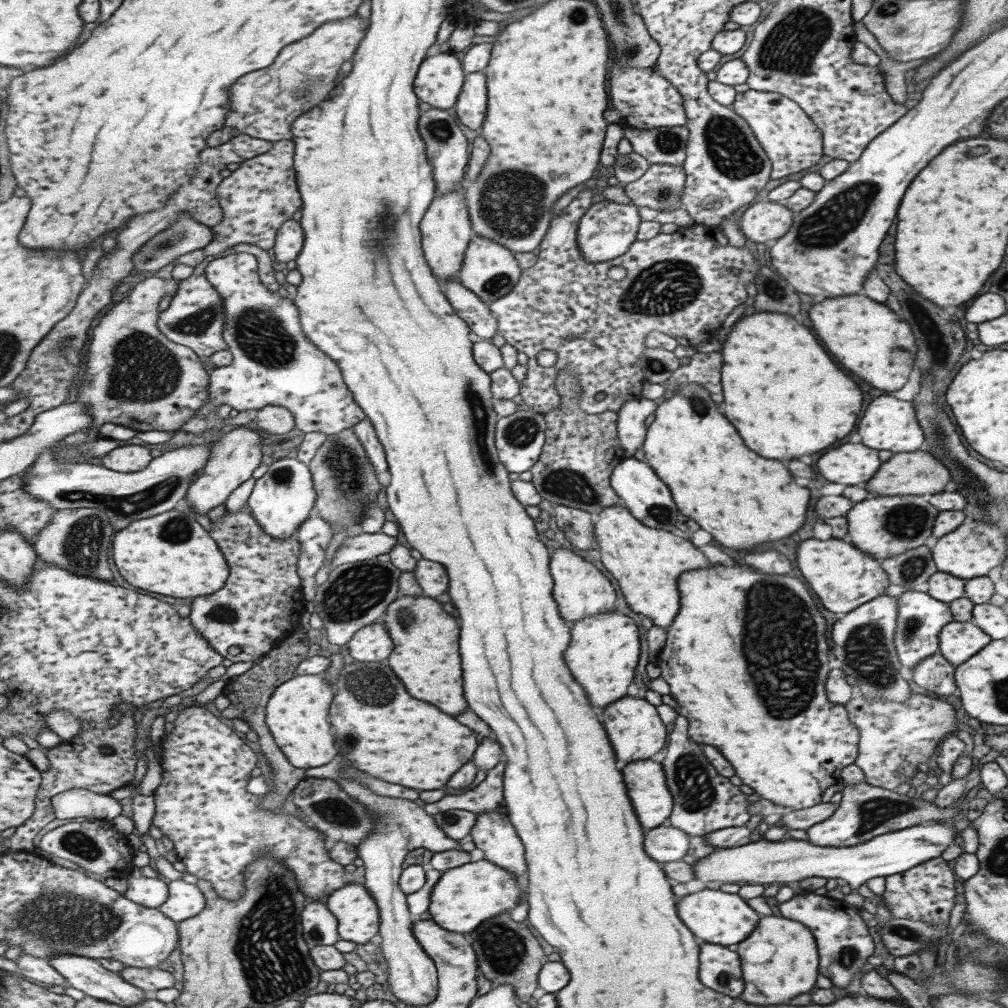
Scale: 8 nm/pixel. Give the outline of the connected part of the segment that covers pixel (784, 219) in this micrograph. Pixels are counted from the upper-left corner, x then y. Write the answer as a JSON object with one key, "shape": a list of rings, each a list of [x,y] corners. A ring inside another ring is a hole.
{"shape":[[[758,201],[745,207],[739,218],[739,229],[746,240],[754,243],[776,240],[793,225],[793,215],[779,201]]]}

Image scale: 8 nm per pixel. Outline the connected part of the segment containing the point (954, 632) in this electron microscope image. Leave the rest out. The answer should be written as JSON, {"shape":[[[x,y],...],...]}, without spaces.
{"shape":[[[952,620],[939,631],[937,652],[956,667],[977,654],[990,639],[970,621]]]}

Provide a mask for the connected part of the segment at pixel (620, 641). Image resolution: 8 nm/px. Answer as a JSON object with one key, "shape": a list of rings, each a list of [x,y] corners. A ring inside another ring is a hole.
{"shape":[[[613,610],[572,624],[572,642],[565,653],[565,660],[569,662],[573,676],[585,686],[593,706],[599,710],[620,701],[633,680],[633,668],[637,666],[639,656],[639,636],[633,621]]]}

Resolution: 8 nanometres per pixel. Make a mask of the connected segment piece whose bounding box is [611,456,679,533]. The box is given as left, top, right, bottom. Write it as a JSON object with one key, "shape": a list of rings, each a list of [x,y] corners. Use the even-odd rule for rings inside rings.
{"shape":[[[625,456],[612,470],[611,485],[612,490],[623,501],[623,506],[632,513],[633,518],[640,520],[645,526],[674,532],[674,522],[679,512],[672,501],[668,486],[659,480],[647,462]]]}

